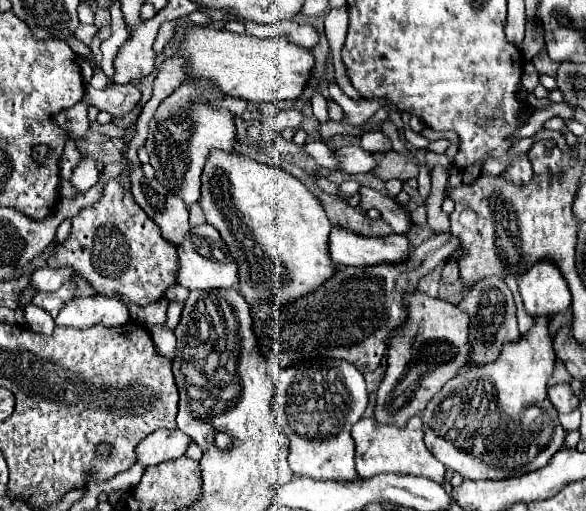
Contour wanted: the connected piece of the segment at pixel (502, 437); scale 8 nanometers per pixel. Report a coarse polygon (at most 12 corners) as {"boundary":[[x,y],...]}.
{"boundary":[[547,320],[421,412],[427,448],[473,482],[547,466]]}

